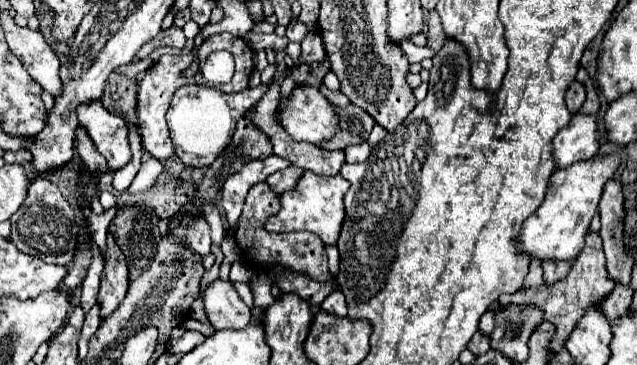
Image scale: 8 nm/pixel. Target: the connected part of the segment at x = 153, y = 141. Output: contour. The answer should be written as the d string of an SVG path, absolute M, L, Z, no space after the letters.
M187 53L187 55L161 55L159 61L151 69L147 69L147 73L145 73L145 77L143 77L141 85L139 85L137 125L139 125L141 145L143 145L145 151L149 151L159 161L167 161L173 155L173 143L171 143L171 137L169 137L165 113L169 109L173 93L181 85L185 85L185 81L187 81L183 71L189 67L189 57L191 57L191 53Z

